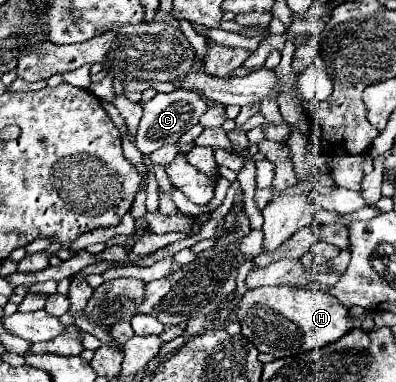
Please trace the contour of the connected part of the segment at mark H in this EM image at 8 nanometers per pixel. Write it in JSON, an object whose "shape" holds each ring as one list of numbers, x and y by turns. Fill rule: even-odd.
{"shape":[[297,285,251,289,245,293,235,309,235,317,241,323,241,333,261,353,271,353,273,357,289,357,325,347,353,327,373,327,373,315,369,315,367,311,361,313,355,321,347,319,347,315,349,311,335,299,335,295,325,291,311,291]]}

